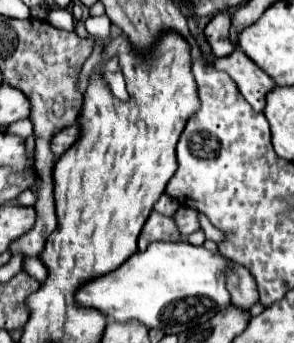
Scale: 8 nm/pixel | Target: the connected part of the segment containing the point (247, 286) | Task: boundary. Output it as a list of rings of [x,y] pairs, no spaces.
[[[230,261],[230,275],[226,277],[226,285],[232,295],[234,305],[238,305],[242,309],[246,309],[246,307],[250,309],[258,301],[258,289],[256,289],[254,277],[240,263]]]

